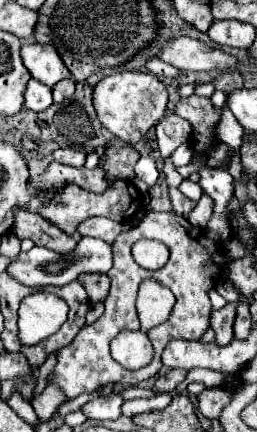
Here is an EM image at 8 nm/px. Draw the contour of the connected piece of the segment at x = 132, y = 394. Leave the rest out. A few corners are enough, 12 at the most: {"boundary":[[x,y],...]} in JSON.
{"boundary":[[131,386],[121,395],[124,401],[136,398],[151,398],[153,390]]}

